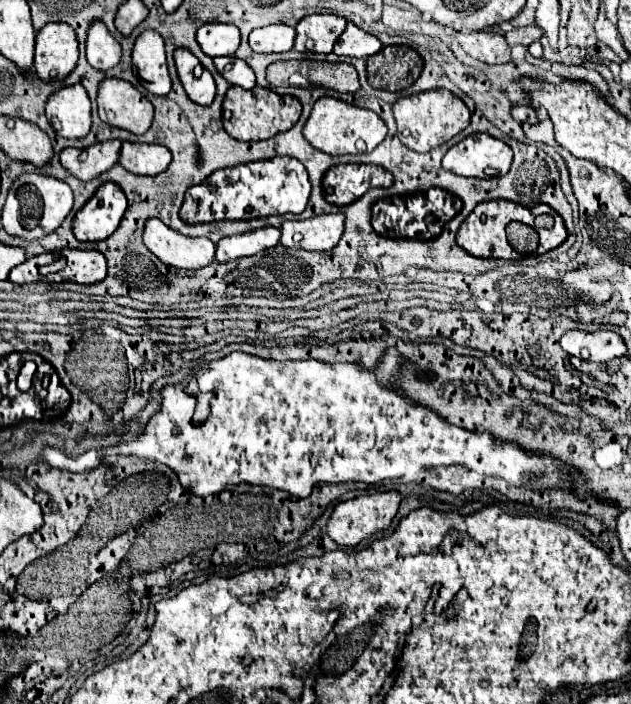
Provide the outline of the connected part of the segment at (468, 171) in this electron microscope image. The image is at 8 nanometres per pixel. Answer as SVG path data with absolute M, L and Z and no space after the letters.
M474 133L454 147L442 159L442 167L464 177L500 177L512 165L512 149L486 133Z

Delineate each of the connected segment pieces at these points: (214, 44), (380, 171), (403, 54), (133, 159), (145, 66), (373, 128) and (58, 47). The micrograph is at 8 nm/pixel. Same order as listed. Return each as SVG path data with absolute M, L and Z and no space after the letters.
M206 23L198 29L196 39L198 39L202 51L210 57L234 55L240 45L240 31L236 25Z
M336 165L330 169L332 181L326 185L326 201L348 205L362 197L368 189L390 187L394 177L384 167L376 165Z
M384 47L368 59L368 83L376 89L402 91L418 79L422 65L422 57L412 47Z
M122 143L120 165L134 175L160 175L168 169L172 153L164 145L148 143Z
M144 31L138 35L132 51L132 65L138 71L142 85L152 95L168 95L172 81L166 67L164 39L158 31Z
M322 97L314 103L312 113L304 125L304 139L322 153L328 155L356 155L356 153L370 153L376 145L386 139L386 125L384 121L370 109L354 107L334 97Z
M48 23L36 35L34 71L42 81L66 79L78 61L78 39L70 25Z

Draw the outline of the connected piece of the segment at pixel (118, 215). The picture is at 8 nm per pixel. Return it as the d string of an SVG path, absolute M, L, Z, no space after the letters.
M114 183L102 185L96 195L74 215L74 237L78 241L104 241L110 237L126 211L126 197Z

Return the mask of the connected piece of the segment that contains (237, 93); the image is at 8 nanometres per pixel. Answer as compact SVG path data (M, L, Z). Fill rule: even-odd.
M230 87L224 97L222 109L224 109L222 111L224 129L228 131L230 137L238 141L260 141L270 139L282 131L288 131L298 121L302 105L292 95L278 95L264 87L254 87L250 91L242 87Z

